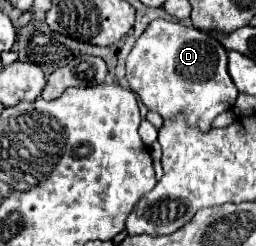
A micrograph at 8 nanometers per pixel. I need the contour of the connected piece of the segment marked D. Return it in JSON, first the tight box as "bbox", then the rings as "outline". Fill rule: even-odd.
{"bbox":[126,22,238,132],"outline":[[[150,22],[126,60],[126,78],[146,108],[156,110],[164,118],[182,110],[188,122],[202,132],[208,132],[210,122],[230,110],[238,96],[228,74],[228,52],[206,32],[182,22]]]}

